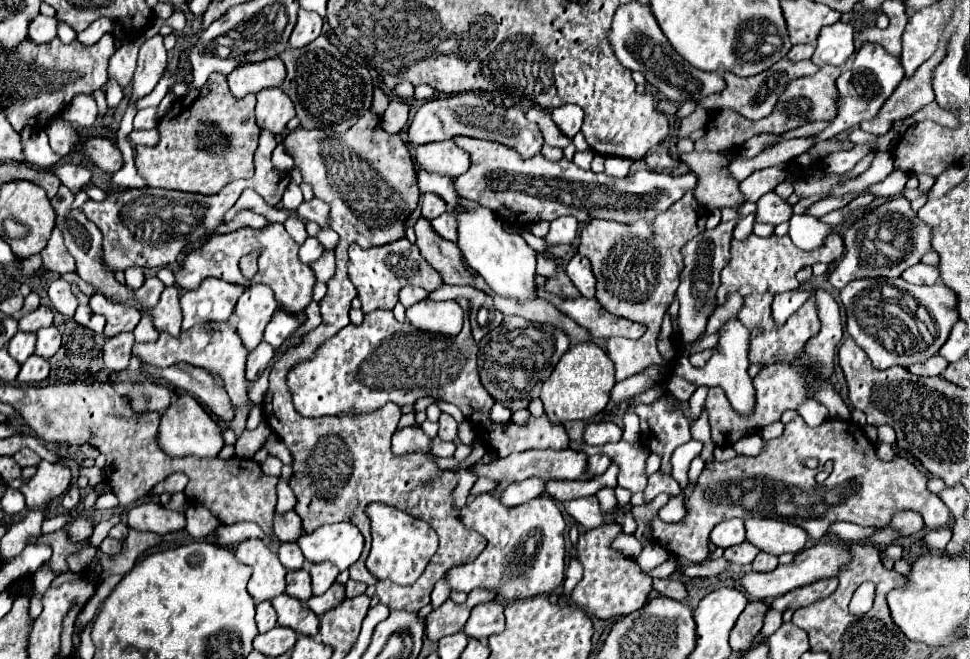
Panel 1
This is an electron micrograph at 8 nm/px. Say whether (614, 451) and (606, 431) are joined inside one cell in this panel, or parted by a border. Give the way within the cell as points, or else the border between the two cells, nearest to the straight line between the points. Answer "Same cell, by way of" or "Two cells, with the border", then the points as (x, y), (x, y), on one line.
Two cells, with the border (585, 444), (591, 446), (602, 446), (607, 445), (608, 443), (615, 443), (622, 440)

